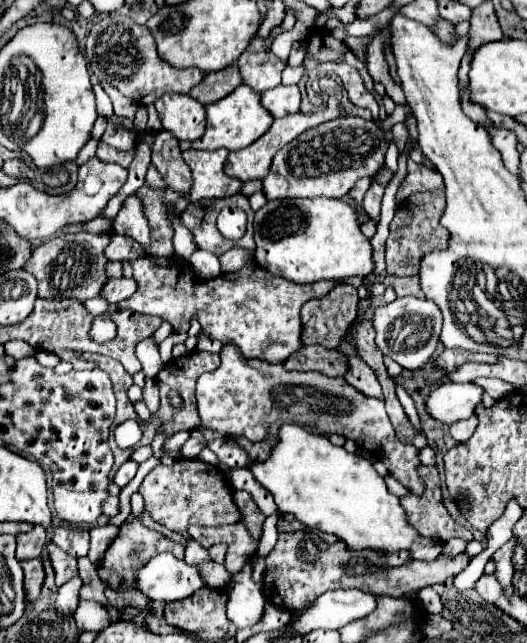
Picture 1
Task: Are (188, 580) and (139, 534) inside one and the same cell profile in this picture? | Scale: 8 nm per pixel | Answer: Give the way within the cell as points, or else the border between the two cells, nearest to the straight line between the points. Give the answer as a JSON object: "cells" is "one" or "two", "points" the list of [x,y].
{"cells":"two","points":[[133,580],[134,570],[143,566],[148,560],[155,557],[156,554],[169,552],[176,558],[184,559]]}

